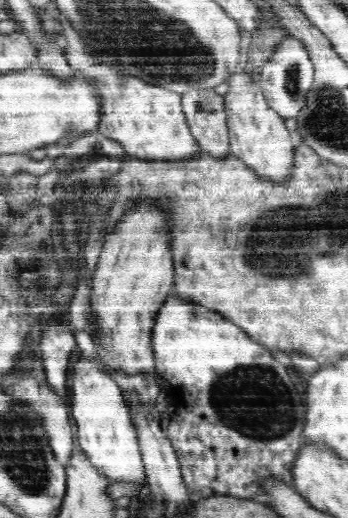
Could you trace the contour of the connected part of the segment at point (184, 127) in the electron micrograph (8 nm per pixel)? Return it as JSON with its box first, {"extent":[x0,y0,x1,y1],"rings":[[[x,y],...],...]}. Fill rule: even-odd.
{"extent":[60,16,202,161],"rings":[[[60,16],[62,27],[63,52],[68,65],[76,73],[94,74],[102,86],[106,86],[106,118],[98,131],[104,138],[112,139],[125,150],[125,154],[145,161],[186,161],[200,156],[202,150],[192,137],[181,105],[181,93],[170,92],[159,86],[152,86],[142,79],[118,74],[108,66],[98,64],[89,48],[83,44],[79,34],[70,26],[67,19]]]}

